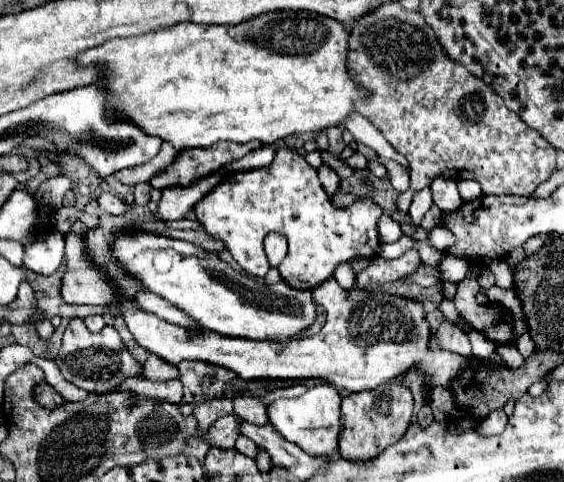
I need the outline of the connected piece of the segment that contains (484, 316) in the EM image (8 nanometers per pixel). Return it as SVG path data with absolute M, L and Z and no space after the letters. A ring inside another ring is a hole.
M469 278L459 282L459 290L455 296L455 306L459 316L469 324L471 328L479 330L485 338L497 344L507 344L513 336L513 316L511 312L501 304L487 304L479 306L475 298L471 298L471 282Z

